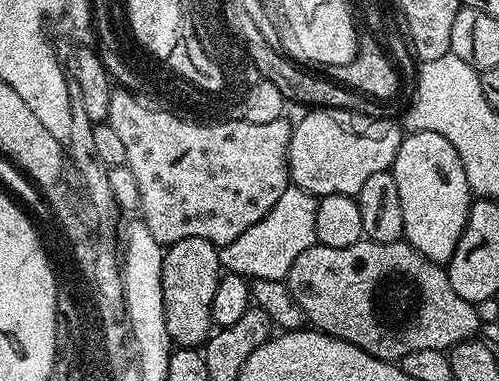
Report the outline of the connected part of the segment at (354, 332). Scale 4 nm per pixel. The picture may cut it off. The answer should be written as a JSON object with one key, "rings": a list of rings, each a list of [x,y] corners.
{"rings":[[[362,240],[347,244],[347,248],[327,248],[320,244],[307,248],[291,264],[287,279],[289,292],[295,304],[302,309],[304,321],[314,330],[347,340],[363,348],[371,356],[384,362],[400,363],[407,352],[420,352],[423,348],[450,351],[455,344],[474,337],[481,326],[478,307],[463,300],[451,288],[449,271],[442,263],[427,260],[407,241],[371,242]]]}

